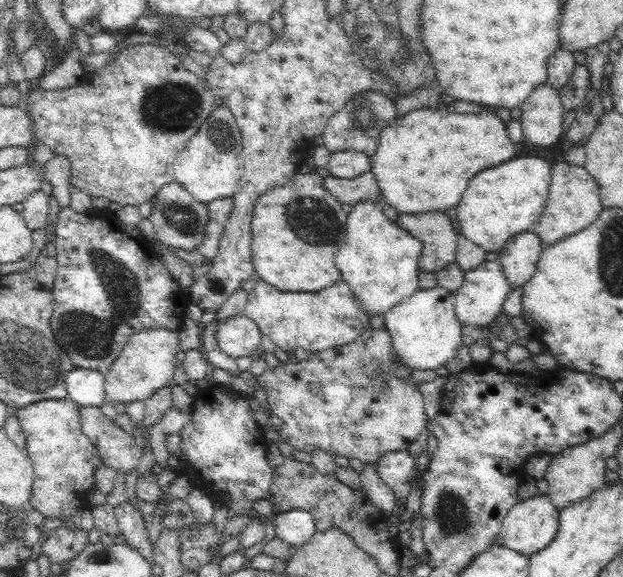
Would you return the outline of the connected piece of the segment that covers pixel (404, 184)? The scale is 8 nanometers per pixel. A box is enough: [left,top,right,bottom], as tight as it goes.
[371,107,515,213]

